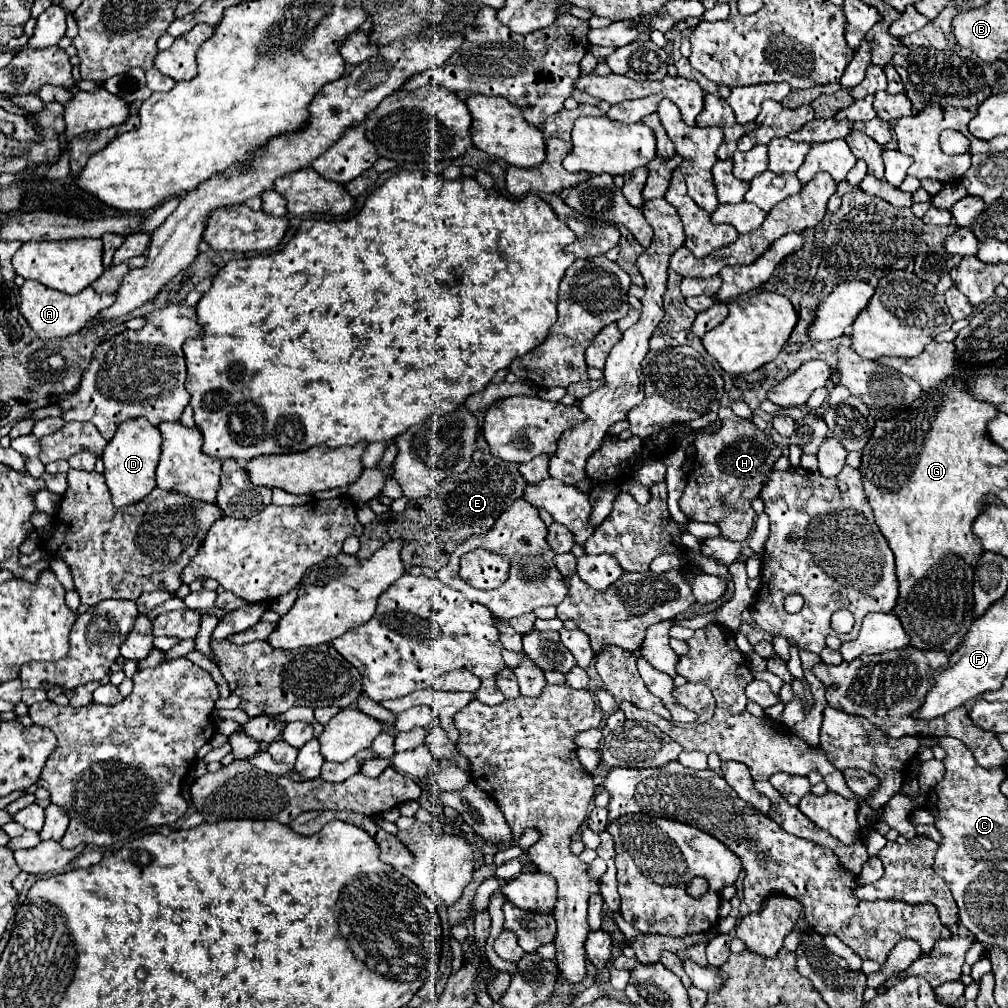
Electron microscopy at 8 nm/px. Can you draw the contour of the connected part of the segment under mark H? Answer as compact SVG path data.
M719 408L721 428L713 434L697 432L695 460L687 476L687 486L679 500L681 512L693 522L721 524L721 532L729 540L747 540L755 512L751 502L763 488L763 476L775 468L781 448L765 430L759 430L751 418L739 418L731 408Z

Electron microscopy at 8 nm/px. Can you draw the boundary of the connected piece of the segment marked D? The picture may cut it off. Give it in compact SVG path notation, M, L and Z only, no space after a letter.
M133 418L121 424L117 434L103 450L103 464L105 464L105 480L109 492L113 496L113 504L117 508L135 504L143 500L155 488L155 468L161 454L161 434L159 428L153 426L145 418Z

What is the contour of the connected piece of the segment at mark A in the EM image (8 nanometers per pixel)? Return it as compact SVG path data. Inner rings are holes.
M25 280L21 286L21 306L19 312L25 316L29 322L31 330L41 338L41 340L51 340L51 338L67 338L71 334L77 334L83 330L103 308L111 306L115 302L115 294L97 294L91 286L81 290L75 296L61 294L59 290L51 290L43 286L41 282L35 280Z

